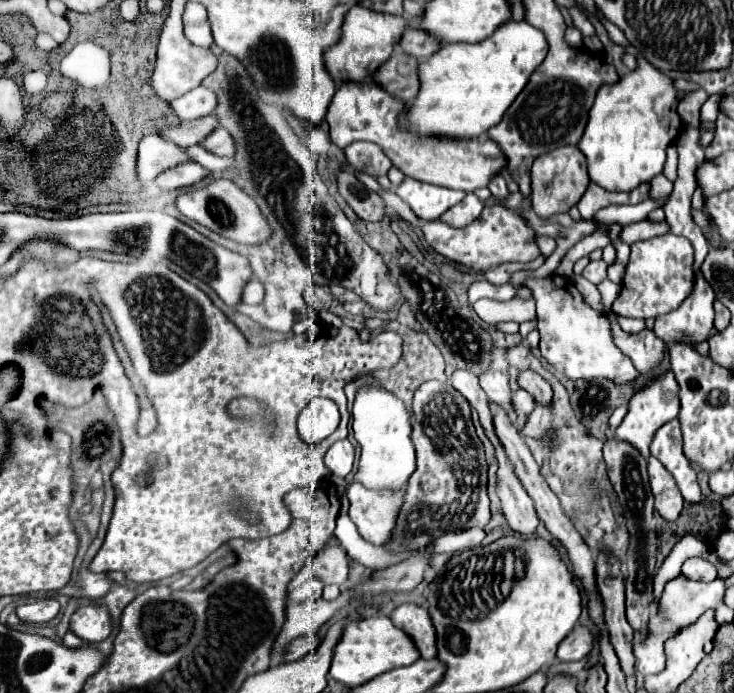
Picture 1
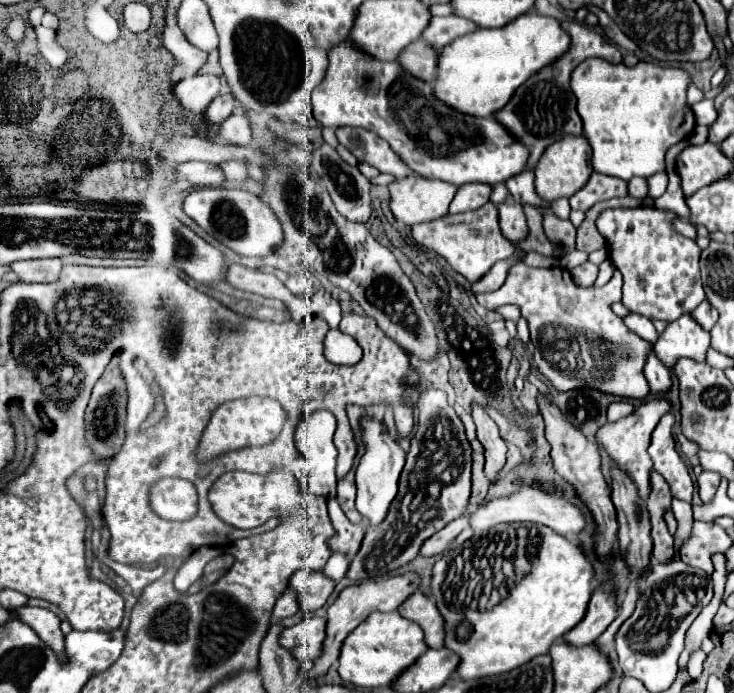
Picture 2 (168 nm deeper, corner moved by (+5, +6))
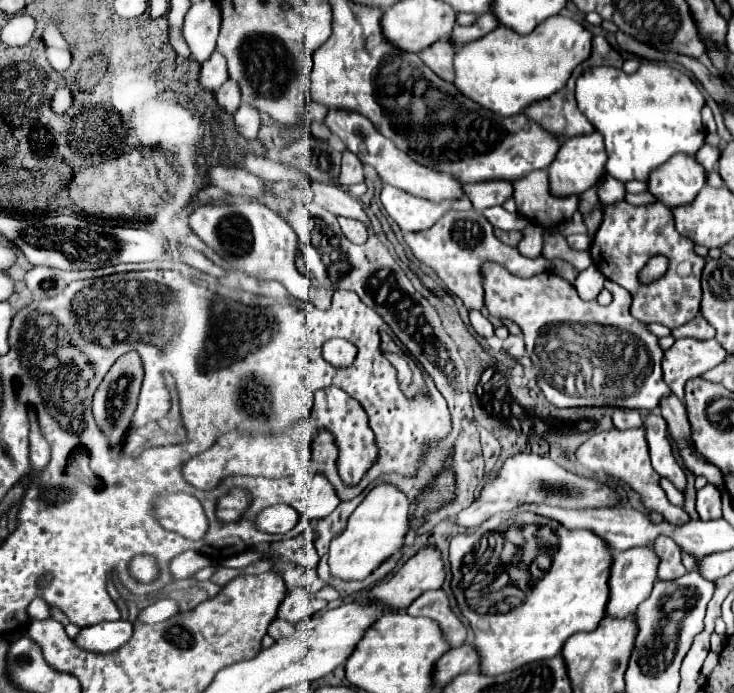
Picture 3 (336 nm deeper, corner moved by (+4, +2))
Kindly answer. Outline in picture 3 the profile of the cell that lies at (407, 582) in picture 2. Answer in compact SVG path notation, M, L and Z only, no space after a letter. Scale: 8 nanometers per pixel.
M423 546L415 556L411 556L389 580L379 582L369 590L373 600L383 600L395 610L407 608L427 590L437 590L443 586L445 568L441 550L435 546Z

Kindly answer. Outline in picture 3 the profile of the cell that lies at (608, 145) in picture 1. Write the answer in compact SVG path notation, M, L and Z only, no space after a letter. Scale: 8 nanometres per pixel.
M641 64L641 68L635 74L625 74L623 70L609 66L589 68L579 76L575 96L579 110L591 120L595 130L601 132L605 138L605 148L609 156L605 164L607 174L621 182L629 180L645 182L649 174L663 162L667 162L673 154L685 152L693 156L703 146L705 128L701 124L701 110L705 106L705 98L695 86L695 82L675 68L663 64Z

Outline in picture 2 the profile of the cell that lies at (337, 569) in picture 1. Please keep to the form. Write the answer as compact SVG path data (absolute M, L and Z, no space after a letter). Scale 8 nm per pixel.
M298 570L290 578L290 588L298 592L300 606L306 612L314 612L320 606L324 606L334 586L334 580L328 580L328 576L322 574L322 570Z

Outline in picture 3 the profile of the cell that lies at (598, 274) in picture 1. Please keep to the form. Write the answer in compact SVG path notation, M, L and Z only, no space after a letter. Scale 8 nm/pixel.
M589 266L577 276L575 288L581 300L595 300L597 294L603 290L603 282L605 282L605 276L601 276L601 272L597 272L595 266Z

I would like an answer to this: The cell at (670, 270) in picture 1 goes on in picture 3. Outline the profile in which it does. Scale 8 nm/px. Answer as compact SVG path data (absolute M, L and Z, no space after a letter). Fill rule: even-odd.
M623 200L617 204L605 206L603 222L593 238L591 250L589 250L595 266L599 272L623 286L633 294L631 314L645 322L645 324L663 324L667 328L677 328L687 324L699 314L699 302L701 302L701 270L705 266L705 258L697 256L693 252L693 244L679 236L679 232L673 226L671 210L663 204L645 204L645 206L631 206ZM663 254L671 262L671 270L657 282L649 286L641 286L637 280L639 270L643 268L643 262L647 262L651 256Z

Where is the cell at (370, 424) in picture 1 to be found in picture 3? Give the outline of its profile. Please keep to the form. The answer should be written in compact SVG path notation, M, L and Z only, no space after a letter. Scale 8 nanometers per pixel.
M379 484L373 488L357 510L349 516L345 530L331 540L329 568L331 576L351 582L367 578L379 564L395 556L403 548L403 540L409 532L409 500L403 492L391 484Z

